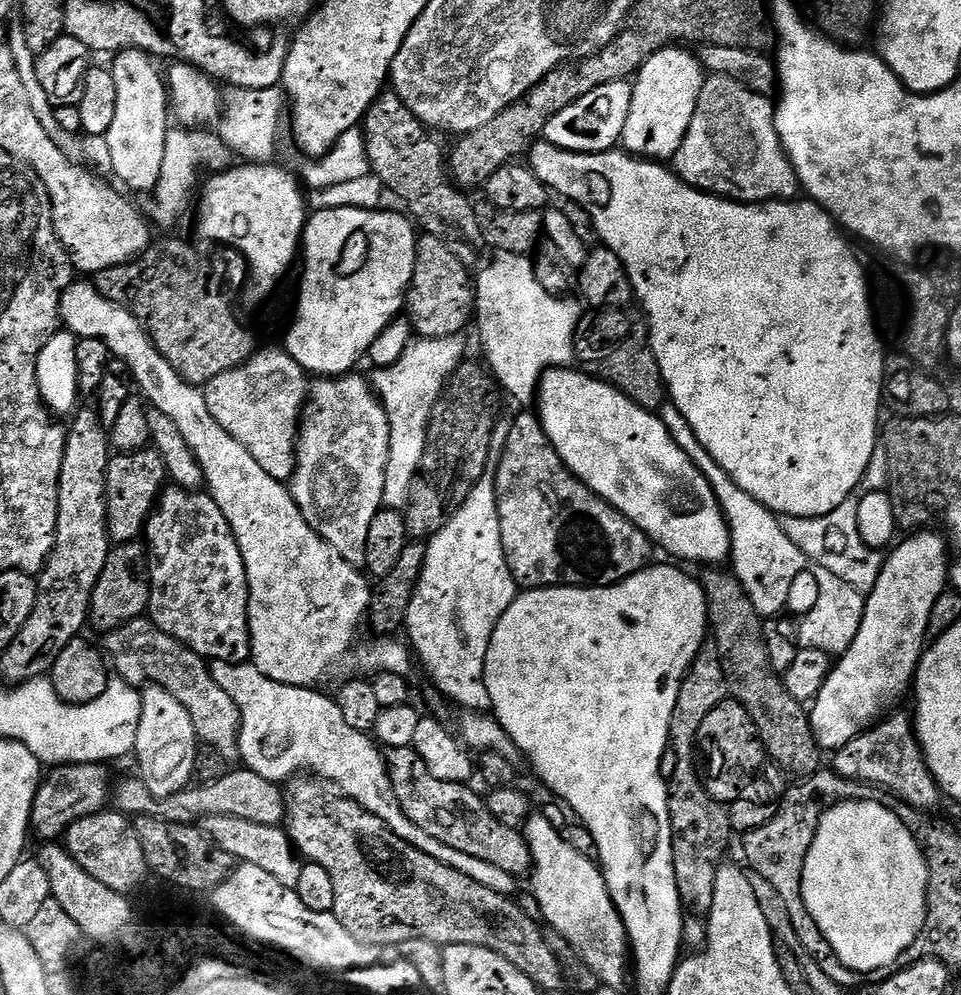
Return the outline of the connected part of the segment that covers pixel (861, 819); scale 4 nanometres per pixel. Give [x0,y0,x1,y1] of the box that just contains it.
[802,799,928,972]

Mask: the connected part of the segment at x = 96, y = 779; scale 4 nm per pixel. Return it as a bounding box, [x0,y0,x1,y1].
[31,764,114,842]

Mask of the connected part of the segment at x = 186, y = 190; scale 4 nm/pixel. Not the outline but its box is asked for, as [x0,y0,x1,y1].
[151,126,244,228]

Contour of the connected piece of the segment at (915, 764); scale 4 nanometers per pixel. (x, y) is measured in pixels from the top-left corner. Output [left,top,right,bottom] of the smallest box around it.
[831,715,942,814]

